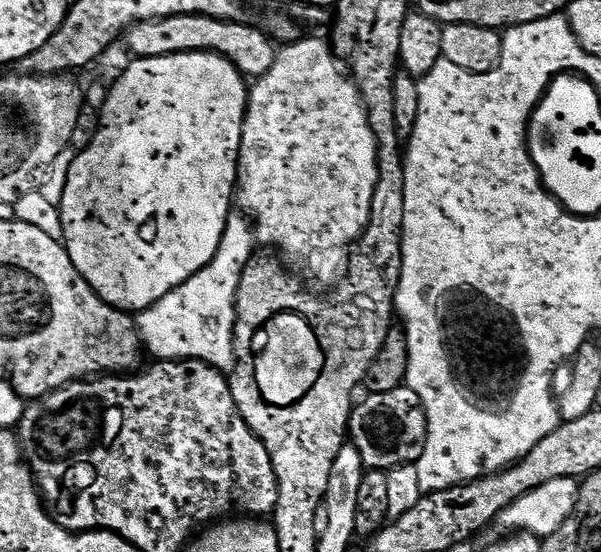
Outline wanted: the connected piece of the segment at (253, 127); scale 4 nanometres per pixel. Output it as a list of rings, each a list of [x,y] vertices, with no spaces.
[[[304,36],[299,42],[286,43],[276,53],[273,60],[273,68],[269,68],[269,72],[265,72],[260,78],[254,79],[247,95],[247,115],[243,121],[243,135],[241,136],[241,148],[239,149],[237,206],[253,223],[256,243],[263,248],[276,246],[280,250],[278,253],[288,263],[296,262],[315,282],[338,283],[344,273],[355,243],[367,231],[367,225],[371,219],[371,209],[373,208],[373,192],[377,192],[378,179],[379,145],[367,115],[367,105],[363,103],[359,85],[351,77],[346,65],[340,62],[338,56],[335,55],[330,41],[326,37],[311,38],[311,36]]]

